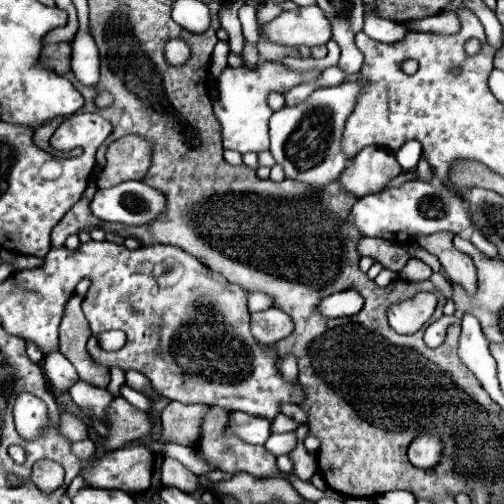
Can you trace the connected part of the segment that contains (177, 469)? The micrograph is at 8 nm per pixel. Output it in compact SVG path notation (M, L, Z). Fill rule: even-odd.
M166 457L162 463L162 483L164 485L174 485L178 489L186 491L196 491L200 487L200 477L188 471L182 463L178 463L172 457Z

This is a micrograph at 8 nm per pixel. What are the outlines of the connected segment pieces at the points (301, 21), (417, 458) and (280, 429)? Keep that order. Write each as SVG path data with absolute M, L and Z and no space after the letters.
M318 5L296 7L294 11L280 13L274 21L266 23L260 29L270 41L280 45L324 45L330 41L330 21L324 17L324 11Z
M424 433L416 437L407 451L409 461L416 467L430 469L440 460L442 441L436 433Z
M278 413L274 419L272 419L272 433L284 433L286 429L296 429L298 423L290 417L284 417L282 413Z

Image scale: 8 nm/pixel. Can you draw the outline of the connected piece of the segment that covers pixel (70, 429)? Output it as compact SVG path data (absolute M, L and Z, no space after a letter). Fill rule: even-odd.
M62 413L60 415L60 435L68 437L70 443L76 443L76 441L82 441L84 437L88 437L88 427L80 417L76 417L72 413Z

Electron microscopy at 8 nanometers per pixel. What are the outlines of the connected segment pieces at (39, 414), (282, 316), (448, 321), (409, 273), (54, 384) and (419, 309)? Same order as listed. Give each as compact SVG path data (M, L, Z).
M18 393L14 405L16 431L24 439L36 439L46 425L46 405L30 393Z
M276 307L250 315L250 331L252 331L252 335L256 335L258 343L272 345L272 343L288 337L292 333L292 329L294 329L292 319Z
M443 315L438 321L434 321L432 325L428 325L428 329L426 329L426 333L424 333L426 345L428 345L428 347L438 347L438 345L442 345L442 341L444 341L444 337L446 337L448 325L461 325L461 321L460 318L457 318L454 315Z
M410 259L406 267L400 271L400 279L404 281L424 281L430 275L432 275L432 269L420 259Z
M58 351L46 355L44 375L46 375L50 387L56 391L68 391L80 379L74 365Z
M418 293L410 301L396 303L388 309L388 323L398 333L416 333L432 317L436 309L436 297L432 293Z

